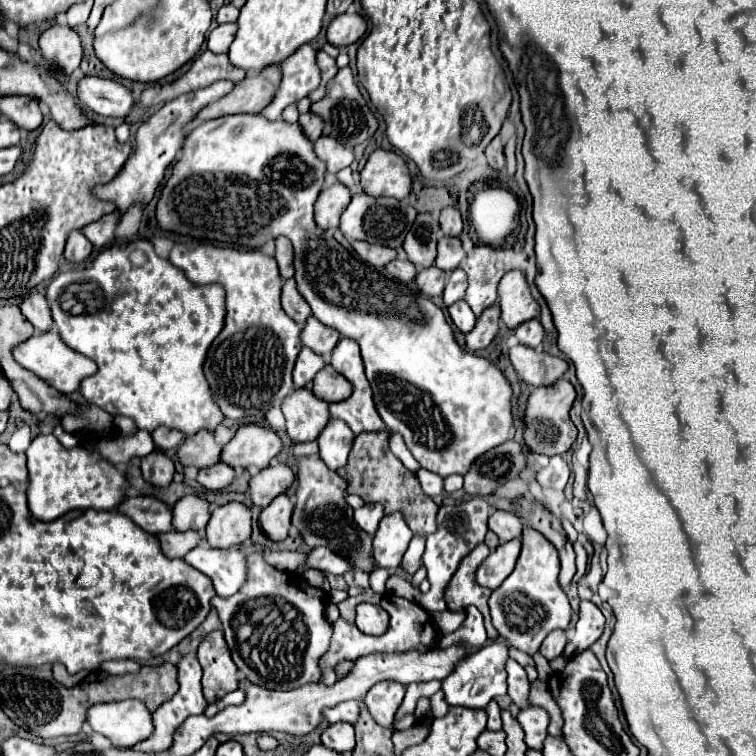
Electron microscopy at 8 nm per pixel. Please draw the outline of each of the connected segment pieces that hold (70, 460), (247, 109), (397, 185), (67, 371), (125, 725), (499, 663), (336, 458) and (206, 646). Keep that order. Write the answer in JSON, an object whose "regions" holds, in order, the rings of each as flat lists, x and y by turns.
{"regions":[[[38,435,32,439,28,451,28,509,34,519,54,521,66,511,74,509,116,509,124,499,126,477,98,453,88,453,84,447,64,449,60,441,50,435]],[[270,65,262,69,258,75,246,75,234,89,222,99,206,105,194,123,218,119,232,113,260,113,274,97,280,85,280,69]],[[376,149,368,157,360,171,360,183,372,197,394,197,400,201,408,197,412,187,406,161,400,155,382,149]],[[56,329,48,331,48,333,34,333,28,341,20,343,14,349,14,359,18,365,22,365,24,369,32,371,34,375,38,375,40,379,44,379,46,383,50,383,54,389,58,389,64,395,74,393,82,379,90,377,96,373,96,363,84,355,80,355,78,351,72,351,66,347,66,343,60,339,60,335,56,333]],[[136,699,96,703,88,709,86,723,108,737,114,747,134,747,152,735,152,713]],[[502,639,468,655,468,659,464,659,464,663,460,663,460,667,456,667,456,671,452,671,452,675,448,675,448,679,444,679,442,683,442,691,446,695,448,705,484,709,490,699,506,695,506,671,504,671,506,661,508,661,508,643,504,643]],[[330,419,330,423,324,427,316,441,320,445,320,457,326,463,326,467,330,471,338,471,346,465,354,435,344,421]],[[212,631,202,639,198,647,198,661,204,669,202,687,208,703,214,703,232,689,238,689,238,679,236,679,238,669,230,659,230,651,222,631]]]}

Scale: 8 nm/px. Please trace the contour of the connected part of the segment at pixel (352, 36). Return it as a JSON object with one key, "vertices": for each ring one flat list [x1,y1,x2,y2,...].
{"vertices":[[342,13,328,25,328,43,334,47,348,47,366,33,366,19,358,13]]}

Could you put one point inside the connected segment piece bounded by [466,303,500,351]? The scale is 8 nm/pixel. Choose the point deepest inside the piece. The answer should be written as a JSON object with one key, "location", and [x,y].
{"location":[486,328]}

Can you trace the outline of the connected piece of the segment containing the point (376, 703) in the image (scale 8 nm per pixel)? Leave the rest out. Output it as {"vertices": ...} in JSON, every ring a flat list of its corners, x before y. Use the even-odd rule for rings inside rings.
{"vertices":[[380,681,376,683,376,687,372,687,372,691,368,691,364,703,378,725,390,727,398,707,402,705,404,693,406,693,404,685,392,681]]}

